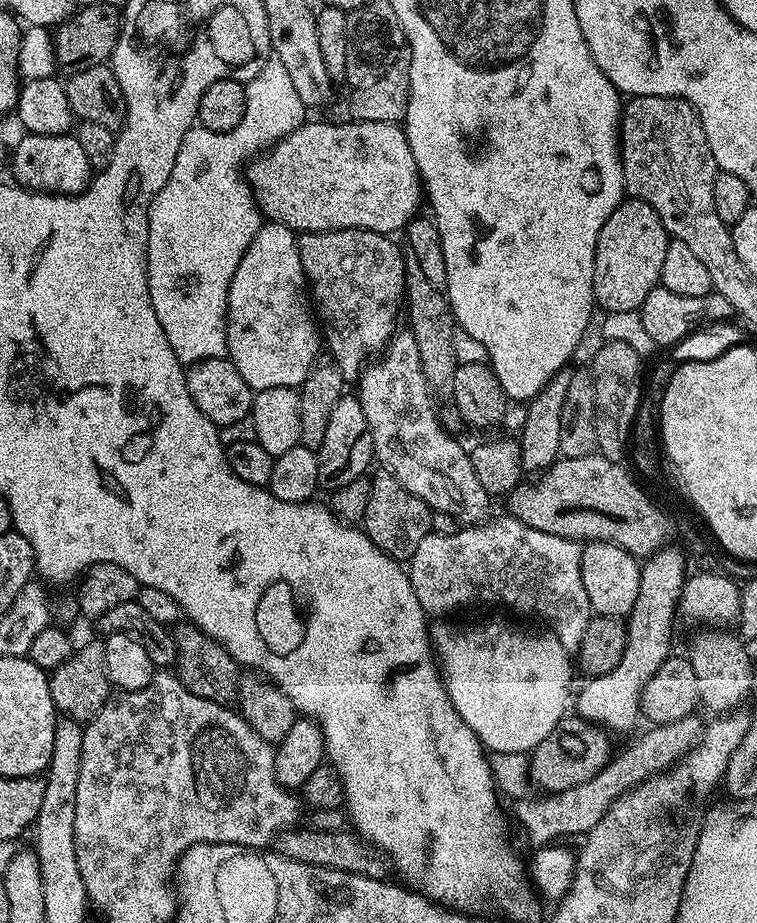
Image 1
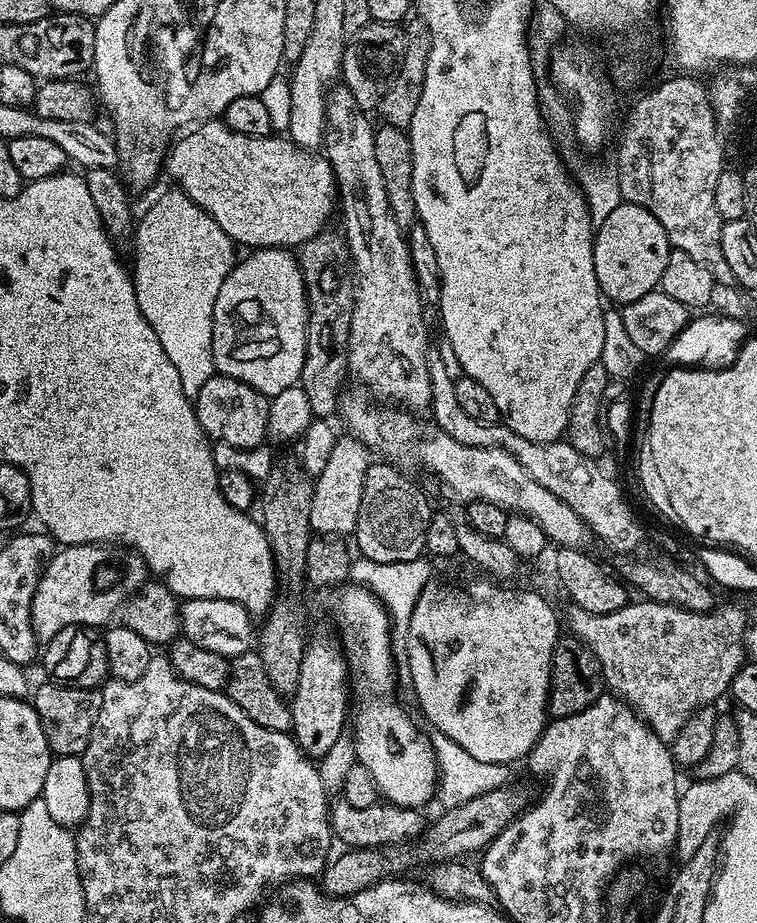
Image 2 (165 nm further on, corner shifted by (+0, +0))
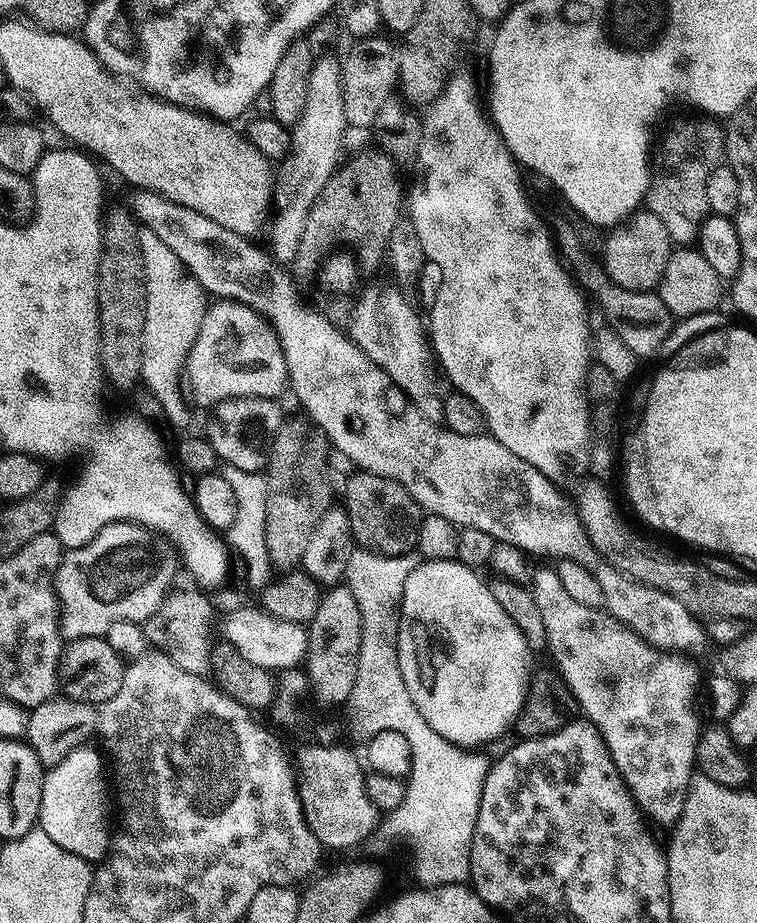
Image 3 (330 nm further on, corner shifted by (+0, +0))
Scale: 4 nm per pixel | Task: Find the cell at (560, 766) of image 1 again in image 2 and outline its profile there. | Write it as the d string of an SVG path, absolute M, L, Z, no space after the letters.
M505 782L501 788L480 794L466 802L441 811L441 816L425 829L415 842L387 844L377 848L344 850L340 857L333 859L322 873L322 887L329 896L353 896L358 890L373 888L379 880L408 874L412 863L417 860L423 866L440 864L443 860L464 858L467 852L487 848L488 844L507 826L515 816L521 816L529 807L528 792L520 784Z

